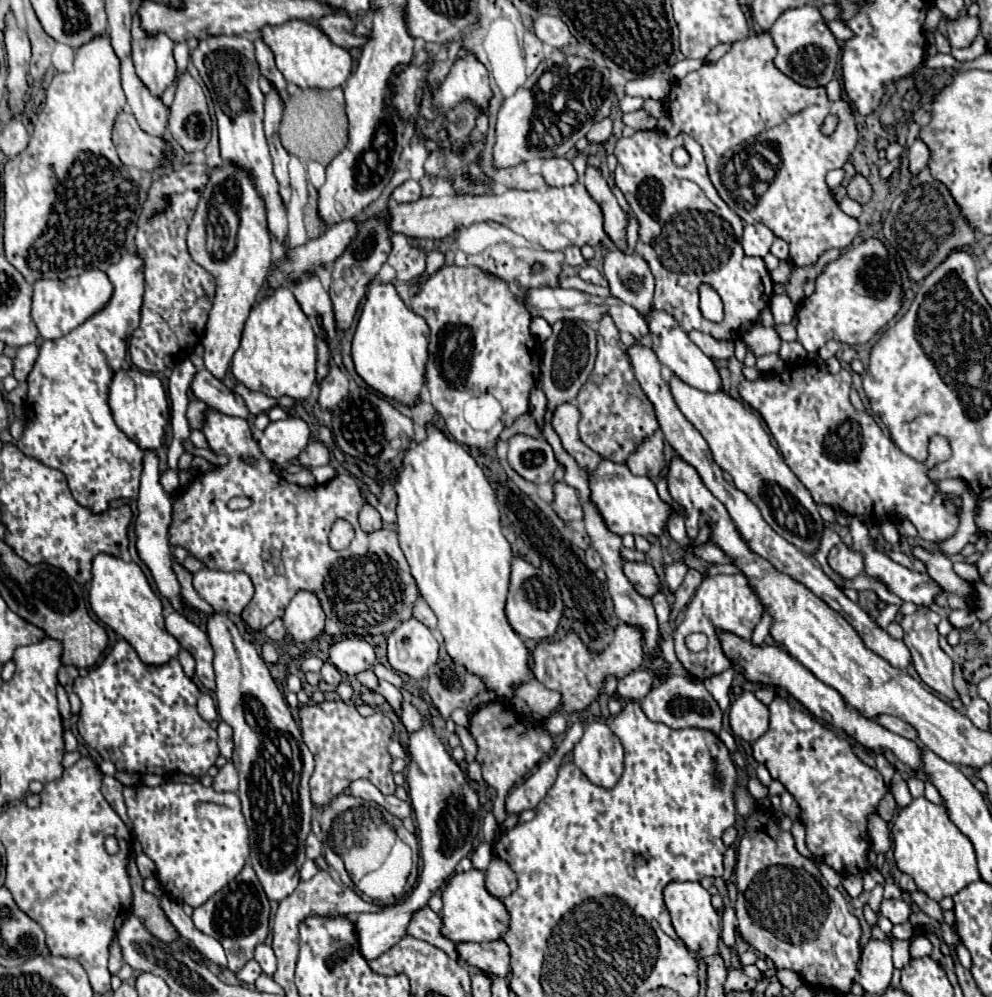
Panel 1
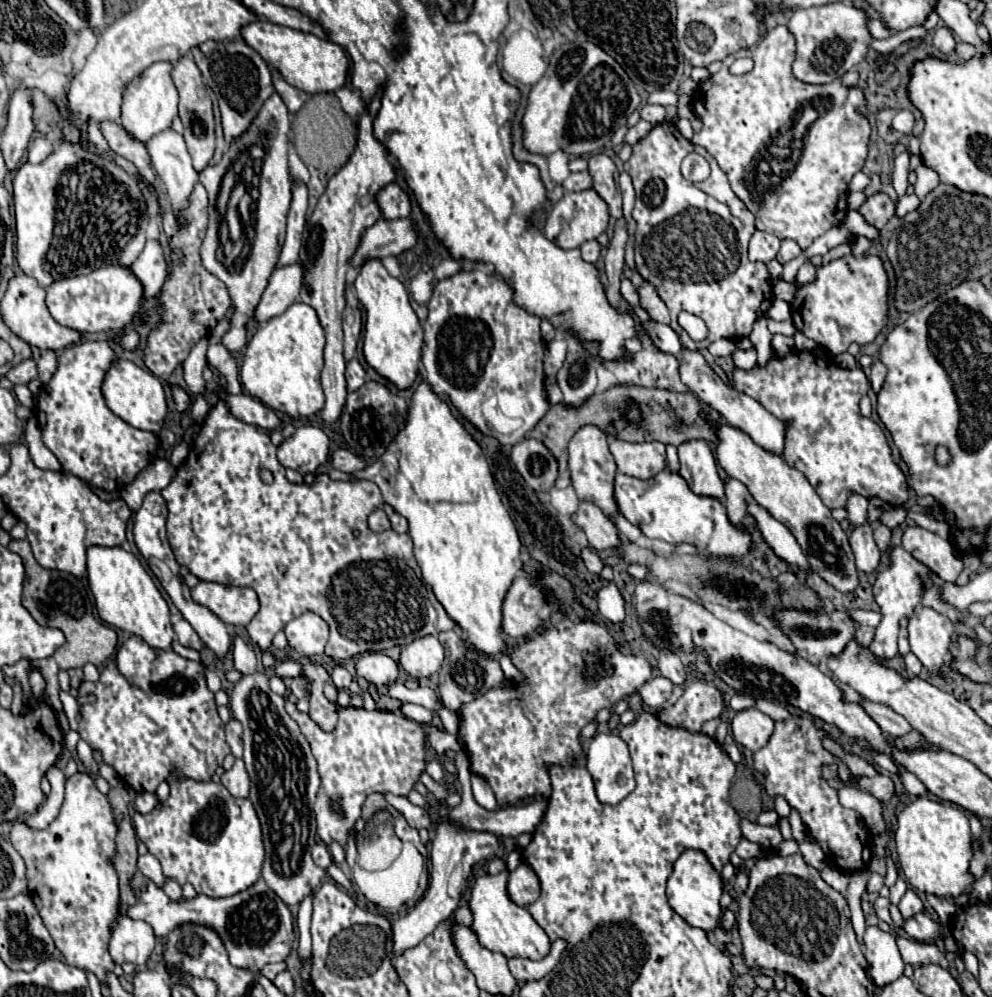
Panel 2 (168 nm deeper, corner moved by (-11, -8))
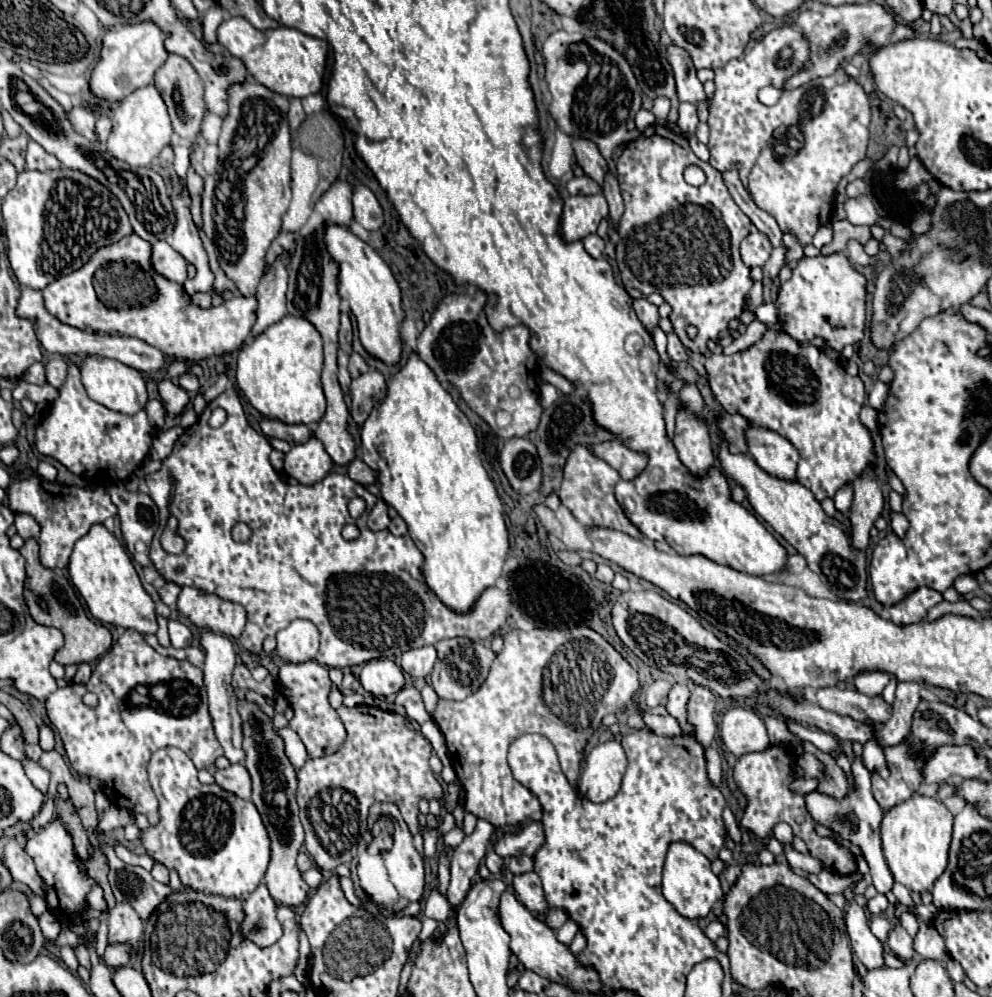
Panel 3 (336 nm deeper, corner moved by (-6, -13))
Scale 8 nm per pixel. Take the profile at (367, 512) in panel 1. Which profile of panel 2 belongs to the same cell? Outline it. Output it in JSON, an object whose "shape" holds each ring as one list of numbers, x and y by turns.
{"shape":[[375,509,375,511,369,515,369,529,371,529,371,531,387,531,387,529,391,529,389,517,385,515,383,509]]}

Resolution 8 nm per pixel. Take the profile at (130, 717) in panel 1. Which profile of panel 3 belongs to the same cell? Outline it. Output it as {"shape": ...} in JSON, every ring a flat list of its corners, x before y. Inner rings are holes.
{"shape":[[128,628,112,648,96,662,92,670,92,678,88,684,68,684,52,692,46,702,46,712,52,726,58,730,66,756,78,776,96,778,102,784,102,792,116,802,116,806,126,808,132,814,144,814,152,826,158,824,158,800,154,790,150,788,146,766,150,756,164,748,176,746,188,752,190,760,196,768,210,768,214,760,222,756,222,746,214,736,214,728,210,724,208,704,206,704,206,686,202,682,202,670,190,664,188,660,176,660,170,656,158,654,150,648,142,634],[86,692,94,692,98,696,98,706,90,708,82,702]]}

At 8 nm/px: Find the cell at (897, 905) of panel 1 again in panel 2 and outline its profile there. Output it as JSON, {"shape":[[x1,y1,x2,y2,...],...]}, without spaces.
{"shape":[[917,913,913,917,909,917,903,923,905,933,915,939,915,941,933,941,935,937,945,937,947,935,947,927,939,929,939,923,935,923,931,917,927,917,925,913]]}

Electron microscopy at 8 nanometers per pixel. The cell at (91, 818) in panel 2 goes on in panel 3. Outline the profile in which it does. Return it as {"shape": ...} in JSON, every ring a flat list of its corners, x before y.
{"shape":[[54,820,46,824,40,832,36,832,32,838,26,842,26,852,32,856,38,874,42,876,46,884,46,902,48,908,58,916,58,918,72,918,72,914,82,912,86,908,84,896,88,890,96,884,90,876,80,872,80,864,72,846,72,836,64,830,60,820]]}

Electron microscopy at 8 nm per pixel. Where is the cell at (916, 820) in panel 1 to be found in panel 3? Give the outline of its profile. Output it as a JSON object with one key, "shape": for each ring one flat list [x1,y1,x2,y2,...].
{"shape":[[914,794,910,800,892,806,880,824,882,850,894,882,904,884,910,892,928,892,934,880,946,870,948,846,952,836,952,814,936,798]]}

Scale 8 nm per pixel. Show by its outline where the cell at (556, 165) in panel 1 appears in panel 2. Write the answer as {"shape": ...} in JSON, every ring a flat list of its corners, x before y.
{"shape":[[587,171,583,173,571,173,561,185,565,191,585,191,585,189,591,189,591,175]]}

